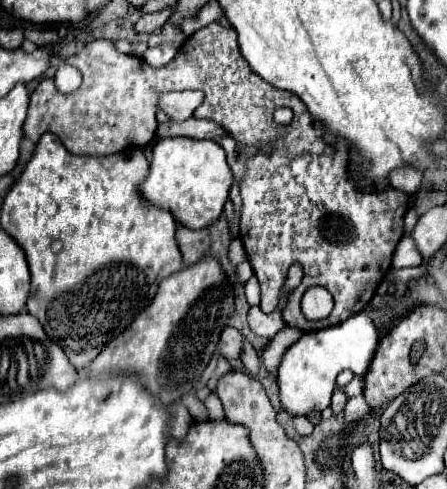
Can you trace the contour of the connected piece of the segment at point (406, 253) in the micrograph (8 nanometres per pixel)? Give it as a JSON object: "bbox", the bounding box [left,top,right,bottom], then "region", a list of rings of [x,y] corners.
{"bbox":[392,235,422,269],"region":[[[406,235],[406,237],[398,243],[398,247],[396,247],[396,251],[394,251],[392,267],[400,269],[400,267],[418,267],[418,265],[422,265],[422,257],[420,257],[420,253],[416,251],[414,241]]]}

